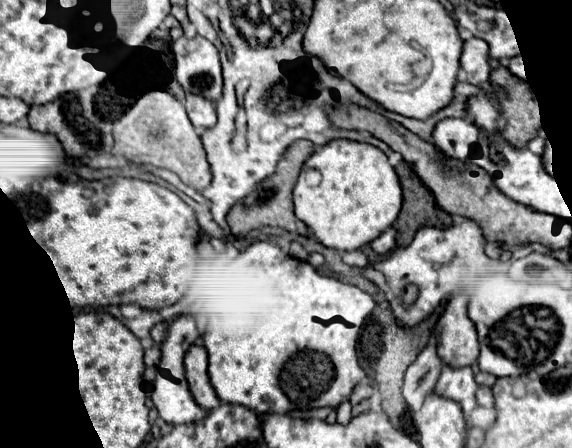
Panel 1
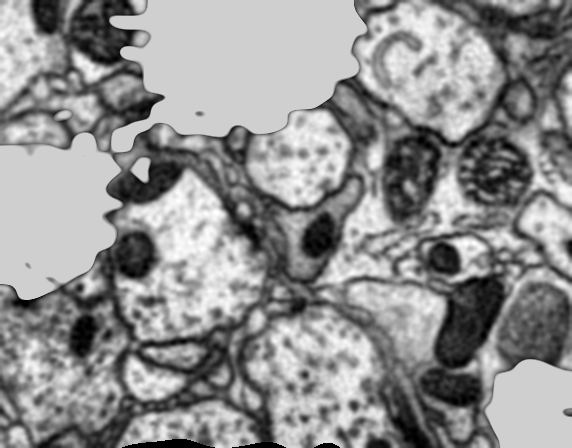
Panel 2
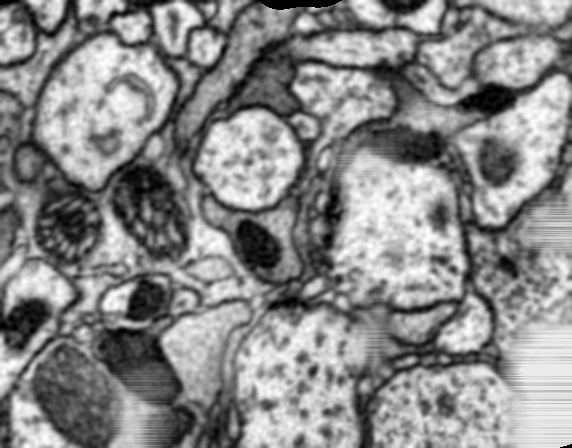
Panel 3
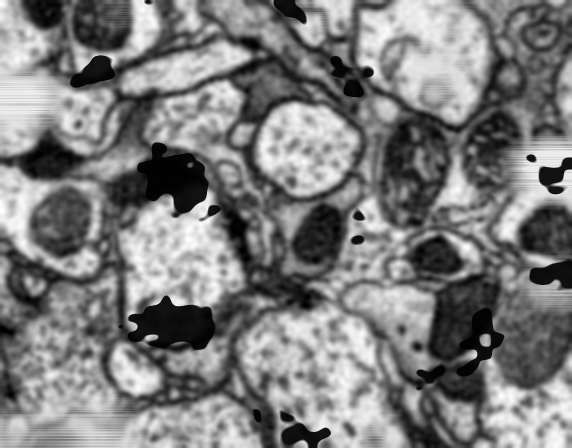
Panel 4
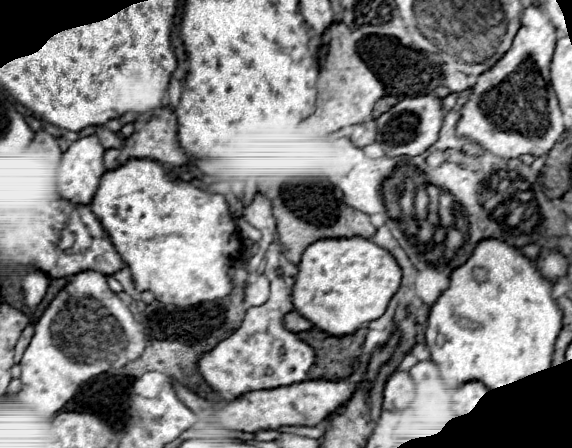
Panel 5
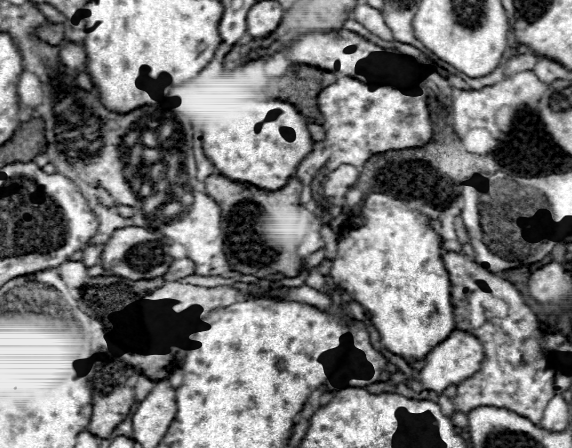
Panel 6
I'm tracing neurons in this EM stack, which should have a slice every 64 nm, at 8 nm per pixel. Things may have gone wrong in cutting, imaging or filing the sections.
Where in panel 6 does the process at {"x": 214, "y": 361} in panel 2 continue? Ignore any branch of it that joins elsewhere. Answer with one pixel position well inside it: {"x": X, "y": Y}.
{"x": 453, "y": 362}

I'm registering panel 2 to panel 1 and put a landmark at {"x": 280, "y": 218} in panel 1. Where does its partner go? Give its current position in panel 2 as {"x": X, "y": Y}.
{"x": 293, "y": 228}

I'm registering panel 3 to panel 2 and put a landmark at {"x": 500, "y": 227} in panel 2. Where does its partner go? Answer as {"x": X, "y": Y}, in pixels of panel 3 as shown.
{"x": 81, "y": 289}

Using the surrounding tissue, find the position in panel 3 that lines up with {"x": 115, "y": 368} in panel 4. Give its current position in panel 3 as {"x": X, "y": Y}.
{"x": 490, "y": 313}

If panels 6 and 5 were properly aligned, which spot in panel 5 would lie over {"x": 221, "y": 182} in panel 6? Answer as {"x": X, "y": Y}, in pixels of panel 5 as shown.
{"x": 363, "y": 232}

